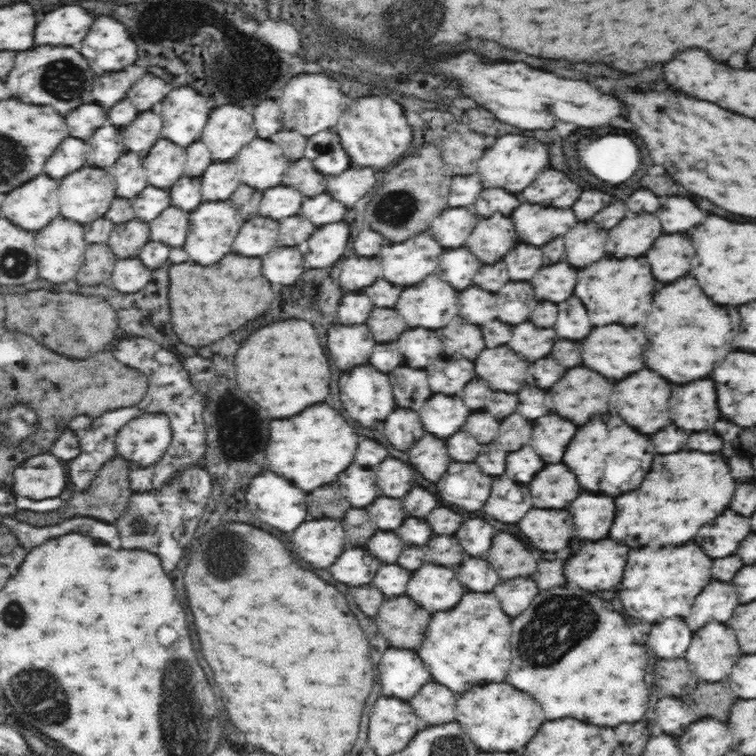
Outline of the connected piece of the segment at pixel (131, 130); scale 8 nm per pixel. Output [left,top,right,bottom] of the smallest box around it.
[122,110,162,158]

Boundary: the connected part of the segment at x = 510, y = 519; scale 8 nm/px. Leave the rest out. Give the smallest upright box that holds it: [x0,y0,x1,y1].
[484,476,532,524]

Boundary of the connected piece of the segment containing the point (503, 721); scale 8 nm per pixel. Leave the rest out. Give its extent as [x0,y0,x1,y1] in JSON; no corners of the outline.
[456,682,546,752]

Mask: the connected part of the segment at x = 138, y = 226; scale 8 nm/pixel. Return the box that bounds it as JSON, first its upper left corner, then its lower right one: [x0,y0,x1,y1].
[107,222,150,259]

